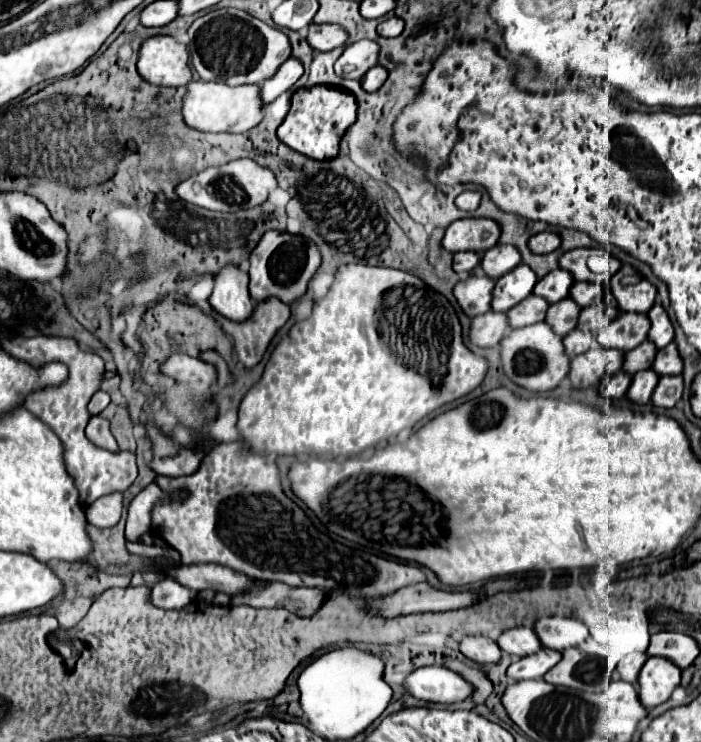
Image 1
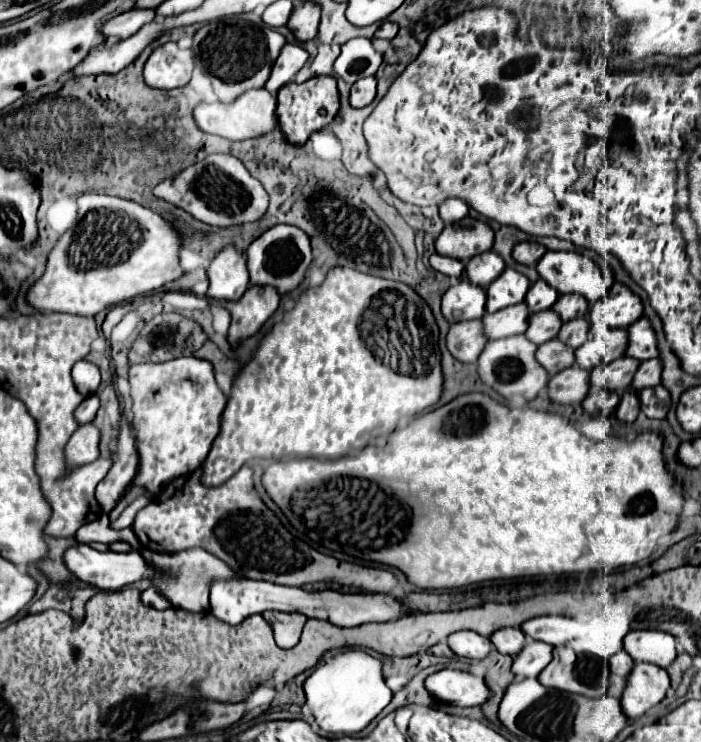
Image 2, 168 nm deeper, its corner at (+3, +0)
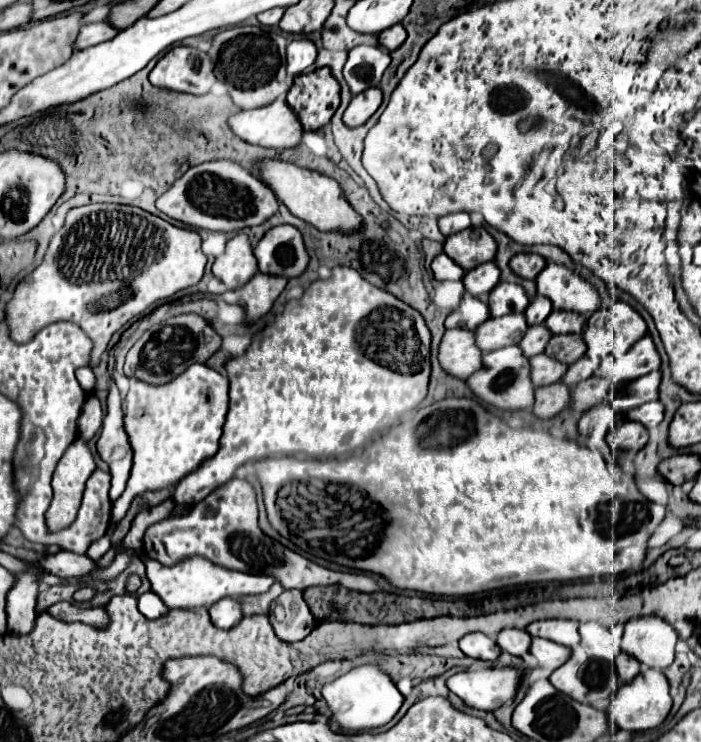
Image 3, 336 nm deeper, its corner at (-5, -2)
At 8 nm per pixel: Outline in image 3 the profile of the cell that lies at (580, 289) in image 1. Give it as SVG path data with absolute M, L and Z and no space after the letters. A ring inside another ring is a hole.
M553 311L547 321L547 329L551 329L553 335L567 335L567 333L581 333L585 325L585 317L581 313L573 311Z

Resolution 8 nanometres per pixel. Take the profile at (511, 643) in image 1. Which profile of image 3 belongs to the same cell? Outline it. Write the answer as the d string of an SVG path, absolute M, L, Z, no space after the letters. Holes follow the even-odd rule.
M503 629L497 637L497 643L503 651L517 655L517 657L523 657L529 651L531 635L523 629Z

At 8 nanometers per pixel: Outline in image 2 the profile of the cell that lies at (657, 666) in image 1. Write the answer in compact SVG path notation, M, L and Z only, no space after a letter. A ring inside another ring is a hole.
M635 663L627 679L627 687L621 695L623 713L629 719L645 715L653 705L657 705L665 697L669 687L671 681L665 669L655 667L651 663Z

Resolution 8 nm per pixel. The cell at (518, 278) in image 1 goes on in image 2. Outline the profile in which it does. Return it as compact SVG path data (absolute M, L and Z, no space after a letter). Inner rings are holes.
M505 269L487 289L487 313L495 313L503 307L517 305L525 299L525 293L529 289L529 279L515 271L515 269Z

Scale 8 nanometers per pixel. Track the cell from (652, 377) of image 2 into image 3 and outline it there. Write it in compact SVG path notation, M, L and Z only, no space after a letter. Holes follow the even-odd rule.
M651 371L627 385L623 385L623 389L617 389L613 395L613 409L627 413L643 403L649 401L657 401L657 389L661 383L661 373L659 371Z

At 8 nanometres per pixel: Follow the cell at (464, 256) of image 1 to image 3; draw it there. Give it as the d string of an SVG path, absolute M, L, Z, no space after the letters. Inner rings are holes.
M441 253L433 259L431 269L433 269L433 277L437 281L459 281L465 275L465 271L455 261L451 261L445 253Z

